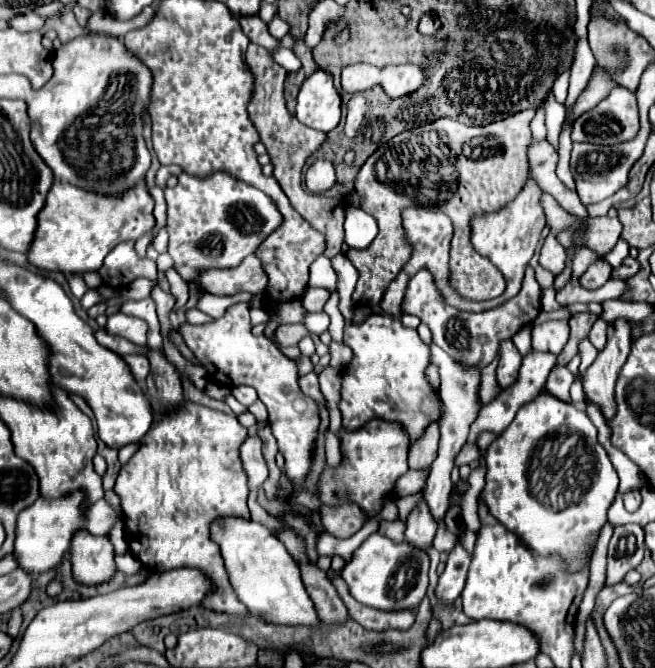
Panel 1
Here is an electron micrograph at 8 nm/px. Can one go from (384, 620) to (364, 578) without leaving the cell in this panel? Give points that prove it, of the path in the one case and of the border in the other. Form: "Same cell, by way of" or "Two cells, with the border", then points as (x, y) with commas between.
Two cells, with the border (340, 576), (346, 581), (346, 586), (348, 586), (350, 594), (359, 603), (362, 603), (363, 605), (374, 607), (375, 609), (383, 611), (416, 610)

